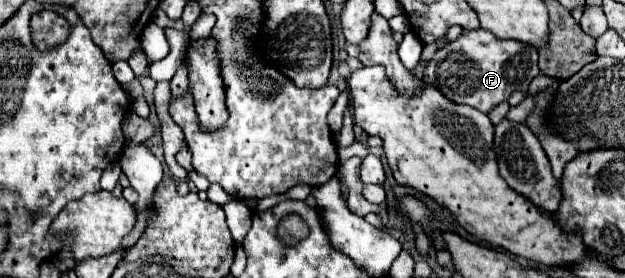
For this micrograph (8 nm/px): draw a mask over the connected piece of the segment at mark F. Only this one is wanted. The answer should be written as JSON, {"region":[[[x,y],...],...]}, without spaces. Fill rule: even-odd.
{"region":[[[463,30],[463,34],[437,50],[433,60],[427,62],[423,78],[445,98],[457,104],[467,104],[489,114],[499,102],[505,102],[515,90],[527,94],[531,80],[539,74],[537,68],[537,50],[529,44],[521,44],[517,40],[499,40],[491,32],[479,30]]]}

